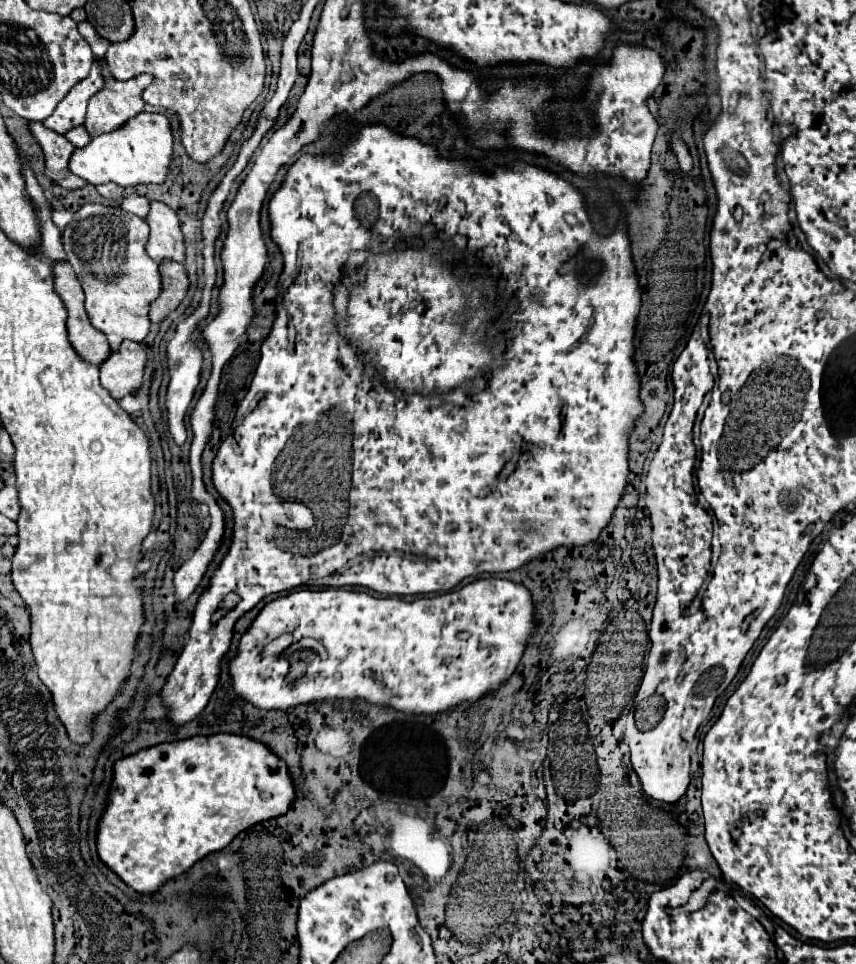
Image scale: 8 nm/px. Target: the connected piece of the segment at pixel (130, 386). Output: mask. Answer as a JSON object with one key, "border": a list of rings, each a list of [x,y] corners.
{"border":[[[125,340],[119,352],[113,352],[101,366],[101,384],[115,398],[135,394],[143,384],[147,352],[143,344]]]}

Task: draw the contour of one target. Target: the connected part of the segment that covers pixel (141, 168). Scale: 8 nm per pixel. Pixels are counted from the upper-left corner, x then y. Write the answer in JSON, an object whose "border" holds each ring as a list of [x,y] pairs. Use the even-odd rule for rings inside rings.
{"border":[[[141,112],[137,118],[129,120],[123,128],[91,138],[89,146],[77,148],[71,156],[69,168],[75,176],[87,180],[93,186],[115,182],[119,186],[137,184],[161,184],[171,166],[173,154],[173,132],[171,122],[163,114]]]}

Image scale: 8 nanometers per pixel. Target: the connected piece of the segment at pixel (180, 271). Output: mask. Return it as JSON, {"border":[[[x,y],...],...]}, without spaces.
{"border":[[[163,262],[161,266],[161,274],[163,274],[163,292],[161,296],[151,304],[149,310],[149,318],[151,322],[163,322],[185,298],[187,290],[189,290],[189,278],[187,278],[187,270],[177,264],[177,262]]]}

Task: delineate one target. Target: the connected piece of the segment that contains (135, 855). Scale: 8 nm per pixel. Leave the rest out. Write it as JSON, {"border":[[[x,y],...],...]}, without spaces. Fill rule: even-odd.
{"border":[[[213,734],[157,744],[115,764],[113,792],[99,822],[99,856],[133,890],[141,894],[155,892],[165,880],[183,874],[197,860],[229,846],[243,830],[287,814],[293,798],[293,780],[285,762],[263,742],[237,734]]]}

